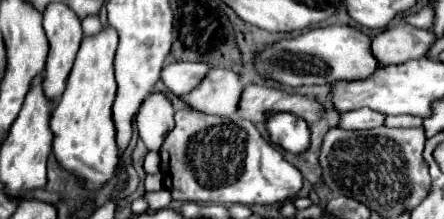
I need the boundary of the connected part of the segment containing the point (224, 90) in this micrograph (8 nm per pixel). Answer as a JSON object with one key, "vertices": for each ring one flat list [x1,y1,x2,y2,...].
{"vertices":[[210,69,208,77,204,77,204,81,200,81,192,93,180,97,188,107,200,109,202,113,230,117,238,109,240,91,242,83,236,73,226,69]]}

